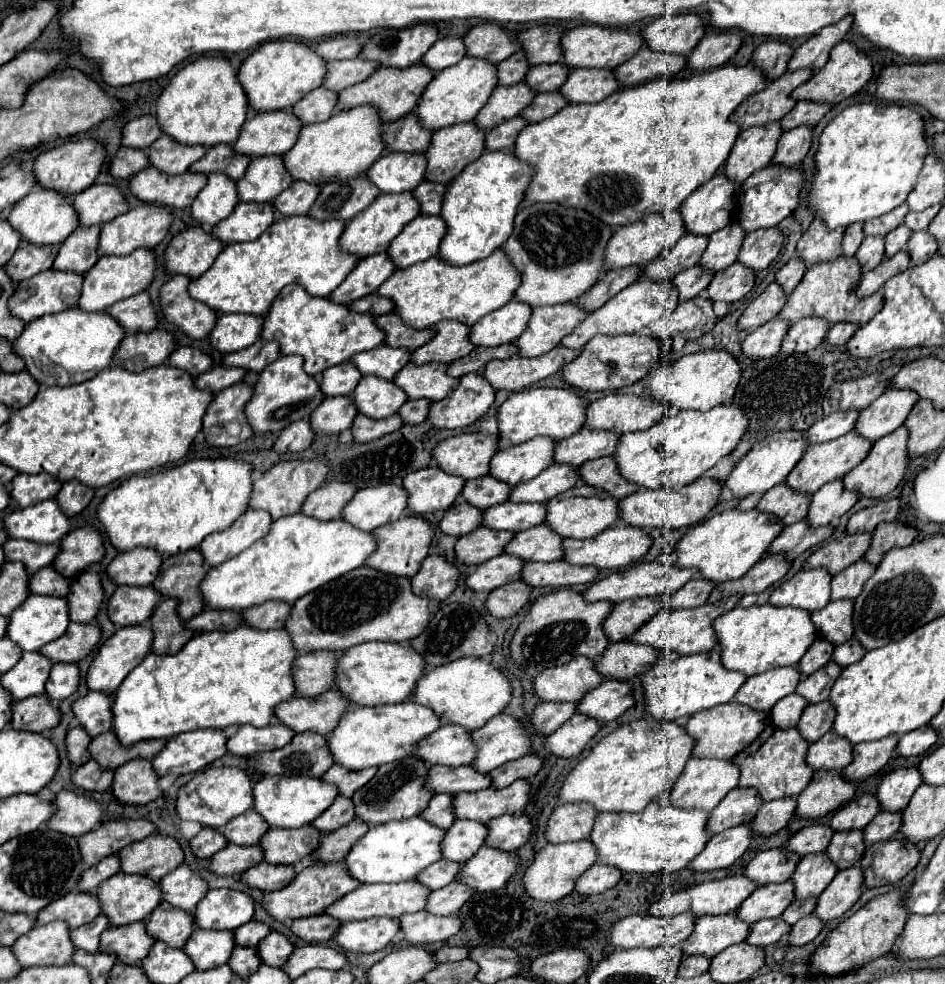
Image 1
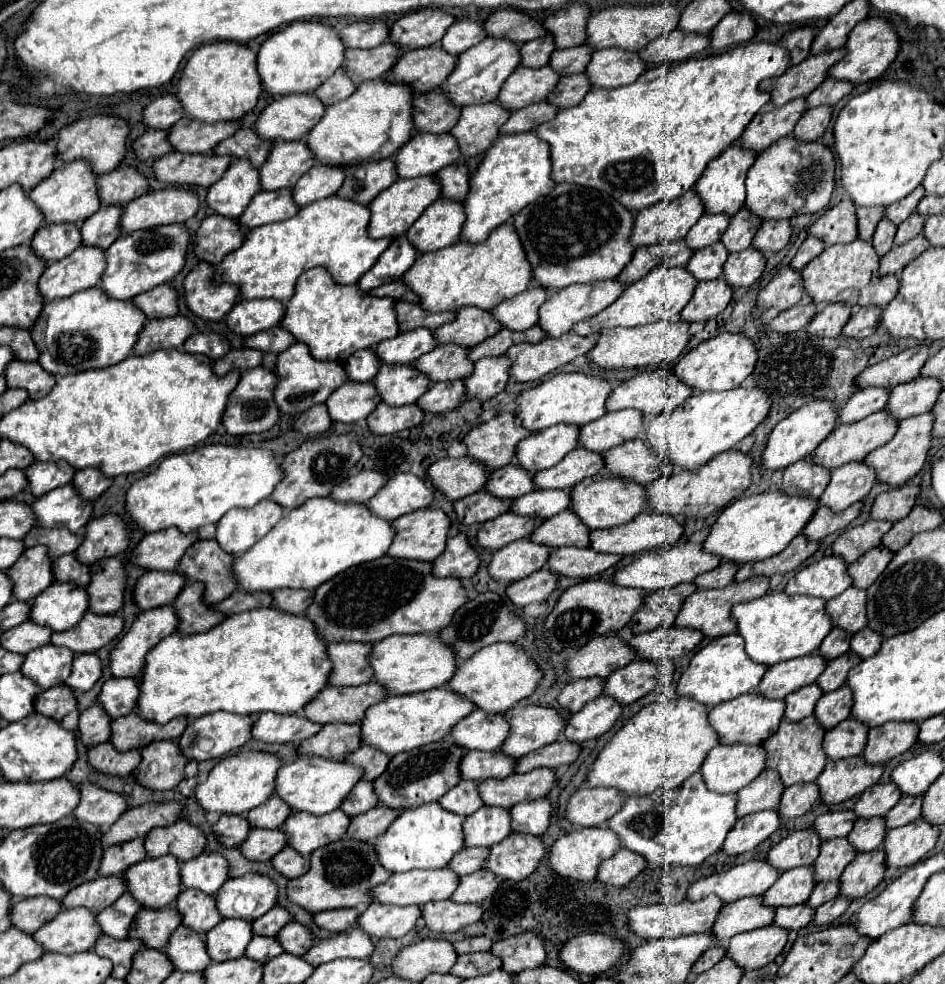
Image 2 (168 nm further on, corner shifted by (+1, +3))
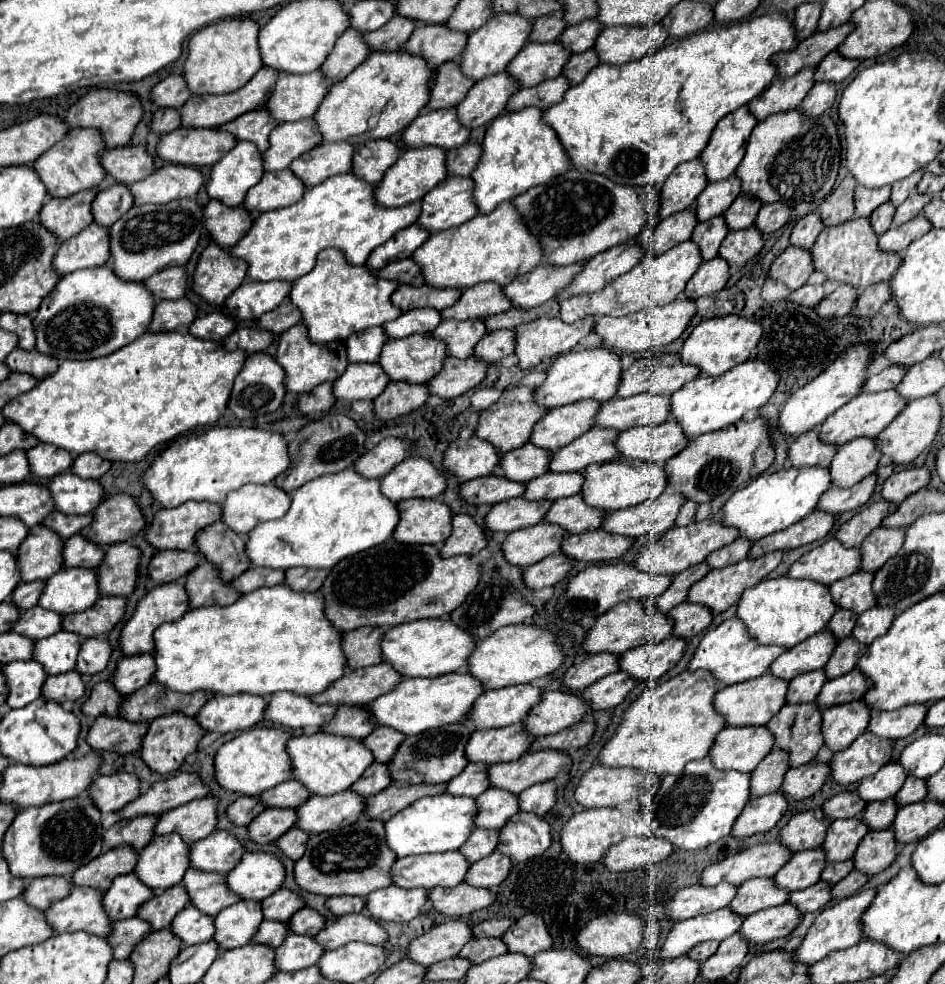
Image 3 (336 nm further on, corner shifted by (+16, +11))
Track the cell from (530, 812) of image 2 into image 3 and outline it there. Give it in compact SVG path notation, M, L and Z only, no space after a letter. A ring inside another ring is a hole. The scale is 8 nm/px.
M556 782L536 784L520 794L520 810L544 816L550 808L556 806L556 800L558 800L558 784Z

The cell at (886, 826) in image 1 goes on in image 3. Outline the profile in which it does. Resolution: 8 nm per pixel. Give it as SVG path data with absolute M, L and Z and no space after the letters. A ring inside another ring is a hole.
M910 776L904 782L904 786L900 788L900 792L896 794L896 800L900 802L900 806L906 806L906 804L912 804L912 802L924 800L926 794L928 794L926 778L914 778L914 776Z

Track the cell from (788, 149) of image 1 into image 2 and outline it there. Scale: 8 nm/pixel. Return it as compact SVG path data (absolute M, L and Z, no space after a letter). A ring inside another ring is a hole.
M817 106L817 108L805 110L801 120L795 124L793 138L801 140L801 142L819 140L823 136L823 132L827 130L827 126L829 126L831 112L833 112L831 106Z

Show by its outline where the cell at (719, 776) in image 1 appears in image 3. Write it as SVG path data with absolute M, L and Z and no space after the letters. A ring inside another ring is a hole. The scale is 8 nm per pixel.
M726 726L716 736L710 756L720 770L752 772L772 752L772 740L766 726Z

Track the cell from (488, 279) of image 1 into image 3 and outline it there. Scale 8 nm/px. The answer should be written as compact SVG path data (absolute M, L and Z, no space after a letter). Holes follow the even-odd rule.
M504 202L502 206L498 206L492 214L478 214L476 218L464 222L458 228L452 230L442 230L432 234L416 252L414 256L416 262L422 266L424 278L428 286L436 286L436 288L470 288L474 284L480 282L496 282L500 286L506 286L508 282L512 282L516 276L530 272L534 266L538 266L544 258L542 254L542 246L538 242L536 236L532 236L532 232L528 230L524 218L520 216L520 212L516 210L516 206L512 202Z

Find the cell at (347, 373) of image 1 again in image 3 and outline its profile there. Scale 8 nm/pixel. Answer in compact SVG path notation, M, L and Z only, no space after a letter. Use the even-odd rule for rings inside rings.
M382 326L362 330L352 334L346 340L348 346L348 360L350 362L378 362L382 346L388 342L388 336Z

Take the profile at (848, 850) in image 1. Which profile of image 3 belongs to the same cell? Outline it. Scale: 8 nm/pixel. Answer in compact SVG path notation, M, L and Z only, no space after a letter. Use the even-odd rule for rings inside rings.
M896 798L868 802L868 806L864 810L864 822L868 822L868 826L872 826L872 830L890 828L896 818L896 812L898 812Z

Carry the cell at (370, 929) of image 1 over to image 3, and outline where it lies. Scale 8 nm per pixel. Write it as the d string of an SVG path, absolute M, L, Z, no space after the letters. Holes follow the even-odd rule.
M388 886L368 896L370 916L382 922L410 922L428 902L426 888L400 888Z

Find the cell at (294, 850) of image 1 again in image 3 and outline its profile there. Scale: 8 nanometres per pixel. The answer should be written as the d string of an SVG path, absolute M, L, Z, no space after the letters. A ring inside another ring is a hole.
M344 790L332 796L310 796L308 802L298 806L296 826L308 834L320 834L326 830L340 830L354 824L364 816L366 798L354 790Z

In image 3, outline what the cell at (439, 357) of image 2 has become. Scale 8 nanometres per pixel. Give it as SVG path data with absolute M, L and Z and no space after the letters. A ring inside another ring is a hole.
M482 318L470 320L442 320L442 324L432 332L432 336L448 344L448 354L456 358L468 358L474 352L474 346L486 334L486 324Z

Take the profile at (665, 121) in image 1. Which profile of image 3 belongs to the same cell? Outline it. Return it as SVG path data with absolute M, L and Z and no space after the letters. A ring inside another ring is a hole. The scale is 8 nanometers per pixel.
M770 12L754 20L702 30L672 40L658 52L646 54L640 60L622 66L596 66L584 82L572 86L564 94L560 104L554 104L544 112L544 120L556 130L574 168L598 172L618 184L658 186L664 184L678 164L702 154L720 118L748 104L770 86L776 76L776 66L770 58L776 52L792 50L796 44L794 20L782 12Z

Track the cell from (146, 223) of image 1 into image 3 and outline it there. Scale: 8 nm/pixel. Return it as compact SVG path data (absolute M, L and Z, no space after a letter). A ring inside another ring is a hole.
M166 164L148 178L130 184L136 198L134 204L168 204L174 198L194 198L204 186L198 168L182 164Z

